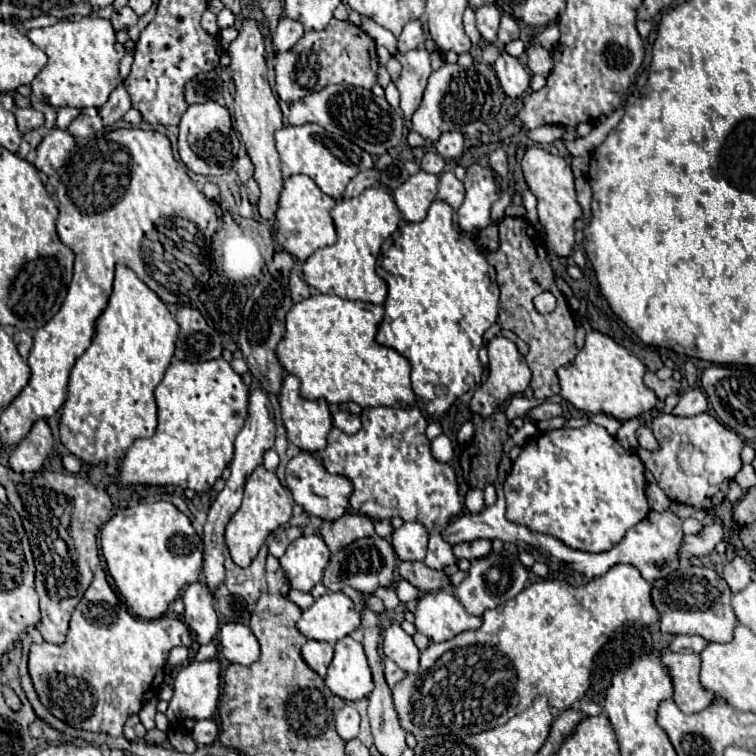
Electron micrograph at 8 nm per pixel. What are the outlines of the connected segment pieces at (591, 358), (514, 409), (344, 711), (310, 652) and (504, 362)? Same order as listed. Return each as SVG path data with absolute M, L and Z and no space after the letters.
M596 330L586 334L584 348L576 354L574 362L564 368L558 368L560 378L560 396L574 404L578 410L592 414L608 414L616 420L630 420L650 412L658 398L656 394L642 382L646 366L630 354L626 348L618 346L610 336L600 334Z
M516 396L516 398L512 398L510 400L510 404L508 404L508 408L506 408L506 418L508 420L514 420L514 418L518 418L518 416L524 416L530 408L534 408L534 406L538 406L540 402L536 400L536 398L524 398L524 396Z
M344 706L336 712L336 730L340 738L350 740L358 736L358 726L360 726L360 714L352 706Z
M308 640L302 648L302 658L304 662L322 678L326 676L326 668L332 662L334 648L328 642L318 642L318 640Z
M494 336L488 344L488 358L490 358L490 374L486 378L486 382L476 390L474 398L472 398L472 412L480 414L484 418L488 418L504 400L508 400L510 396L516 396L520 392L524 392L530 384L530 368L524 360L524 356L518 352L516 344L510 342L504 336Z

